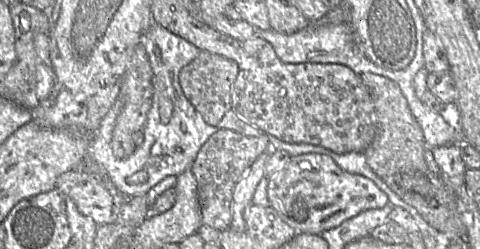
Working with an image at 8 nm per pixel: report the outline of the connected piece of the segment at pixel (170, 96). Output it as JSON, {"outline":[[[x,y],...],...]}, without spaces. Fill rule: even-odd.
{"outline":[[[153,23],[142,36],[141,42],[145,46],[153,71],[153,103],[142,129],[143,143],[127,158],[118,159],[114,156],[113,131],[123,109],[123,101],[118,97],[97,131],[91,135],[87,156],[106,171],[112,185],[123,195],[127,197],[146,195],[150,216],[150,207],[157,197],[176,185],[179,174],[190,170],[202,145],[220,128],[209,125],[203,120],[185,97],[179,83],[181,69],[195,59],[201,50],[156,23]],[[178,147],[181,148],[180,152],[176,151]],[[167,156],[170,157],[168,161]],[[139,171],[148,173],[149,178],[145,183],[127,182],[127,178]]]}

